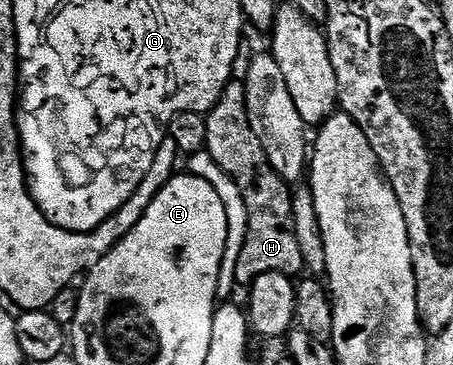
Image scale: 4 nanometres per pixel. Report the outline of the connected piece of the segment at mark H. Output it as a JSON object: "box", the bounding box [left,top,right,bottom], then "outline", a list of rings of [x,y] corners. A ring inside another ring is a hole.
{"box":[205,79,305,286],"outline":[[[233,79],[225,87],[221,99],[206,114],[207,147],[205,152],[213,155],[217,167],[241,187],[241,205],[249,219],[249,231],[245,235],[245,247],[241,247],[241,259],[237,259],[235,284],[250,286],[266,273],[284,273],[294,278],[295,273],[303,273],[305,266],[301,259],[301,246],[297,244],[297,231],[293,227],[292,190],[288,182],[273,171],[261,147],[261,139],[253,135],[253,127],[247,114],[247,86],[242,80]]]}

